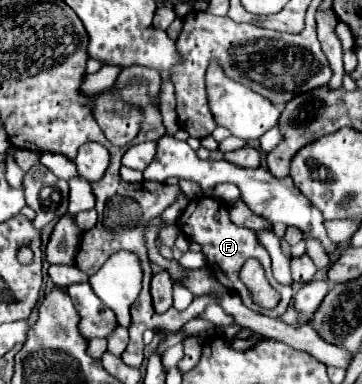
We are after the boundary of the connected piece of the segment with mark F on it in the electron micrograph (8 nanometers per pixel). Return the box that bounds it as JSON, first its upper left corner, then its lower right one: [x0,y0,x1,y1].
[178,196,292,318]

